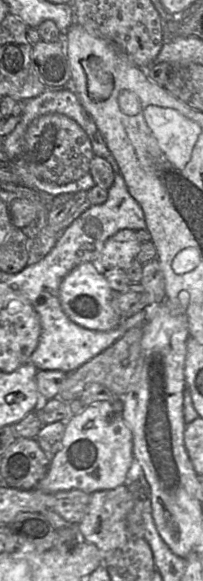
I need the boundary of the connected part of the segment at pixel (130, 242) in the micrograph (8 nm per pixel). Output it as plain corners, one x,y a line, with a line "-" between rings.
122,229
106,240
97,260
92,263
96,263
103,270
111,268
126,270
136,259
140,247
141,242
136,231

